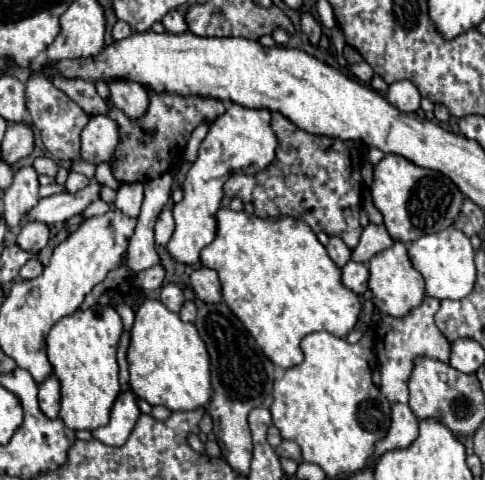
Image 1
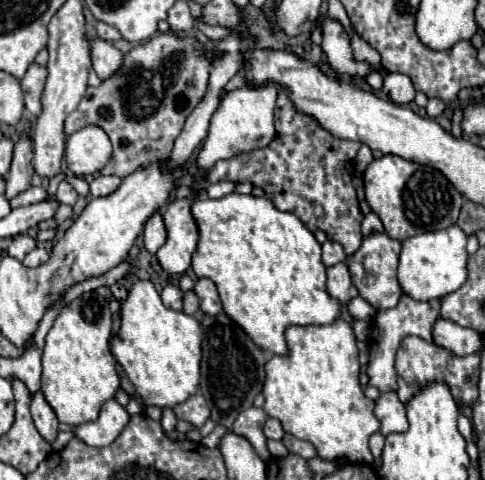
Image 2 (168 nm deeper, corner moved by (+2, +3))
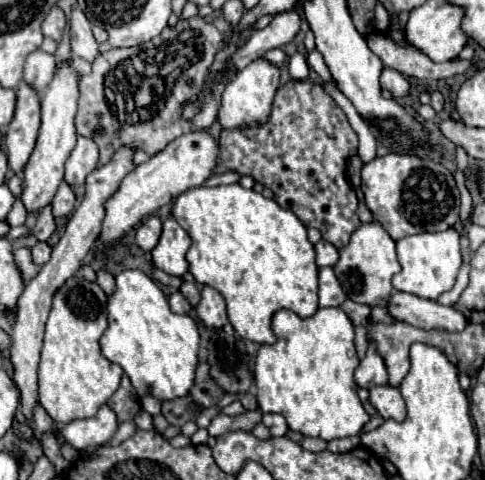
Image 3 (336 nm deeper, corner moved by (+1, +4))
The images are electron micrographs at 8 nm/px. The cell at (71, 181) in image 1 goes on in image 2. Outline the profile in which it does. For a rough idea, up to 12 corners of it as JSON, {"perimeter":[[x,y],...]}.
{"perimeter":[[63,180],[57,190],[59,204],[77,202],[77,192],[69,182]]}

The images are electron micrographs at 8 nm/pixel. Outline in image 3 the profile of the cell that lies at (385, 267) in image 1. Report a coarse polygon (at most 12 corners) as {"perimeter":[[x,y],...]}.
{"perimeter":[[362,223],[334,273],[348,299],[386,307],[400,271],[396,243]]}

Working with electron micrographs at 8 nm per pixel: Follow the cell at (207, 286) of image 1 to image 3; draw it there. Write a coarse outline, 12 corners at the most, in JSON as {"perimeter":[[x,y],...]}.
{"perimeter":[[208,285],[196,313],[206,327],[228,323],[224,297]]}

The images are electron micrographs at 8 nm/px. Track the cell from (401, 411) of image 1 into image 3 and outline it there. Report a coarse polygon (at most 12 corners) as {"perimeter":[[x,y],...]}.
{"perimeter":[[372,387],[370,403],[382,419],[406,419],[396,387]]}

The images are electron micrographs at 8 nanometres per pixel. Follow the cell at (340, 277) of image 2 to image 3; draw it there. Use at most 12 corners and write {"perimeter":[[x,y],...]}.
{"perimeter":[[332,267],[318,275],[320,307],[340,307],[346,293]]}

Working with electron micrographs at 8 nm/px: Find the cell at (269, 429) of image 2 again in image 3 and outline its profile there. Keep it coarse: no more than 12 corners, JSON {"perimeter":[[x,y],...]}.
{"perimeter":[[266,413],[262,423],[272,437],[282,437],[288,431],[282,415]]}

